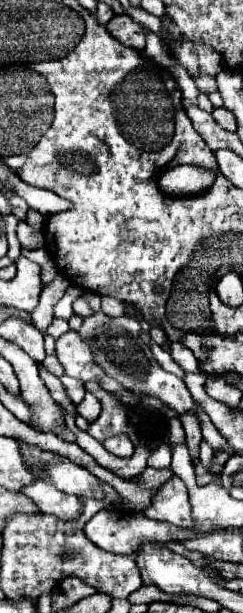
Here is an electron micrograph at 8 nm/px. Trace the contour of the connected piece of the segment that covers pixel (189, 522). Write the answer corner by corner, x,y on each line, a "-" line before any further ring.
172,476
160,486
156,496
152,498
152,506
144,510
144,516
160,522
170,522
180,528
194,526
194,520
190,516
188,492
178,476

